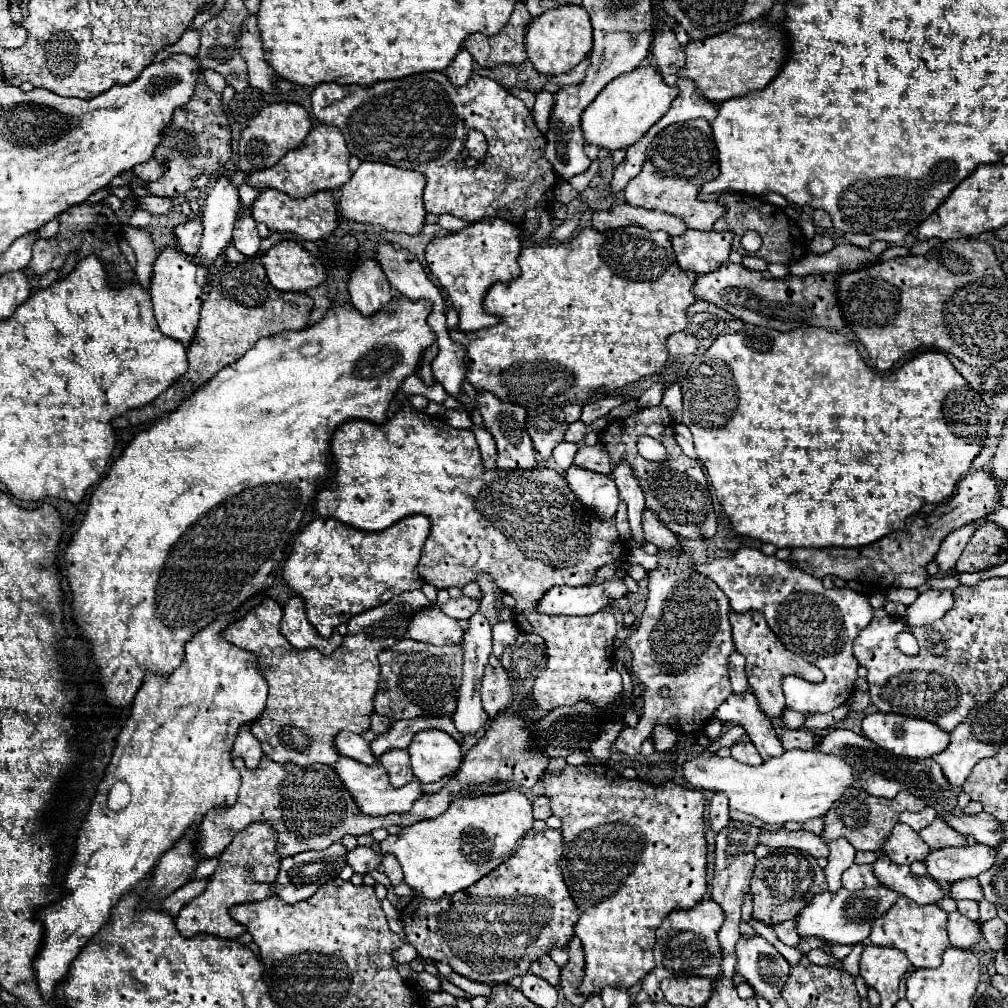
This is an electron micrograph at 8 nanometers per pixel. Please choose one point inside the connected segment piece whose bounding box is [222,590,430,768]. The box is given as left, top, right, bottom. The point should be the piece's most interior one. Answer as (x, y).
(320, 694)

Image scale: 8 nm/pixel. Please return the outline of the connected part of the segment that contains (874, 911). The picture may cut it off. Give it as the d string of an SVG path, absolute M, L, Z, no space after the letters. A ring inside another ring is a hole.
M888 886L880 888L868 888L860 892L848 892L846 888L840 888L838 892L822 892L812 898L812 902L800 910L800 914L794 918L796 920L796 932L798 936L816 936L828 942L838 942L838 944L858 944L864 942L870 934L870 928L876 918L880 918L896 900L900 894Z

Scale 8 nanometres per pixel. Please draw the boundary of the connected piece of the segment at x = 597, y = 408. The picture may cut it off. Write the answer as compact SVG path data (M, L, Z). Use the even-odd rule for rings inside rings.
M606 396L602 400L596 400L596 402L590 402L590 404L584 404L582 406L582 422L584 424L592 424L592 420L600 418L600 416L606 416L612 408L624 404L626 398L624 396Z

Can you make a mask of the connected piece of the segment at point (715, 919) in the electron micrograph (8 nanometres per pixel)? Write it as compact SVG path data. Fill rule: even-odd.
M700 900L696 906L682 910L672 910L664 924L656 930L656 944L654 944L654 960L656 968L644 976L642 990L650 996L652 1002L662 1000L660 982L664 978L678 978L678 976L720 976L720 944L716 932L720 930L720 922L724 920L720 906L714 900Z

